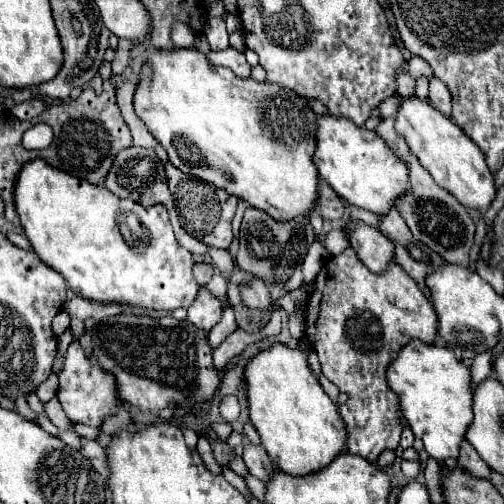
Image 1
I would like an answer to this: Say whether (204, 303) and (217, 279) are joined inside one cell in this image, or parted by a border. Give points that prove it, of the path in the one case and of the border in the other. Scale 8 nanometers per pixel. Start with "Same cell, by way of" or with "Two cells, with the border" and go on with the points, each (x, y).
Two cells, with the border (203, 287), (207, 288), (224, 304)

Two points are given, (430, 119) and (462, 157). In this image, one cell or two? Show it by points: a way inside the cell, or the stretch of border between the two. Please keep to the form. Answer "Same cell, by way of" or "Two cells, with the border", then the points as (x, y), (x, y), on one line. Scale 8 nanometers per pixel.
Same cell, by way of (441, 140)

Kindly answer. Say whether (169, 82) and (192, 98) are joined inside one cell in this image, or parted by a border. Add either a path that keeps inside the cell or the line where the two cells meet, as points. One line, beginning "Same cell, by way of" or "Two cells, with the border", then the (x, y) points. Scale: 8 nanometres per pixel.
Same cell, by way of (177, 85)

